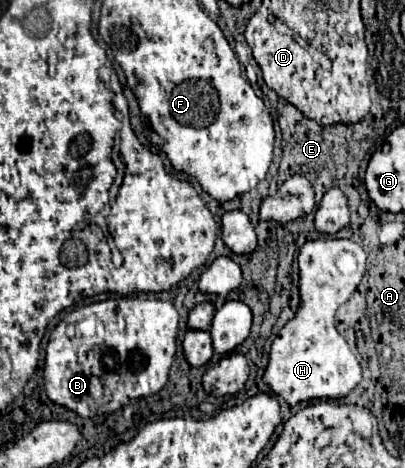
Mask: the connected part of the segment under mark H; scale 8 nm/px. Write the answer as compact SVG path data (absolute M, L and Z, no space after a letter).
M312 240L306 242L298 252L298 268L300 268L300 306L296 316L286 322L286 326L278 332L272 342L270 360L264 372L264 382L274 390L274 394L282 396L290 406L312 400L312 398L342 398L362 380L362 368L348 348L346 340L336 330L334 314L340 304L344 304L356 290L366 270L366 252L360 244L352 240Z

